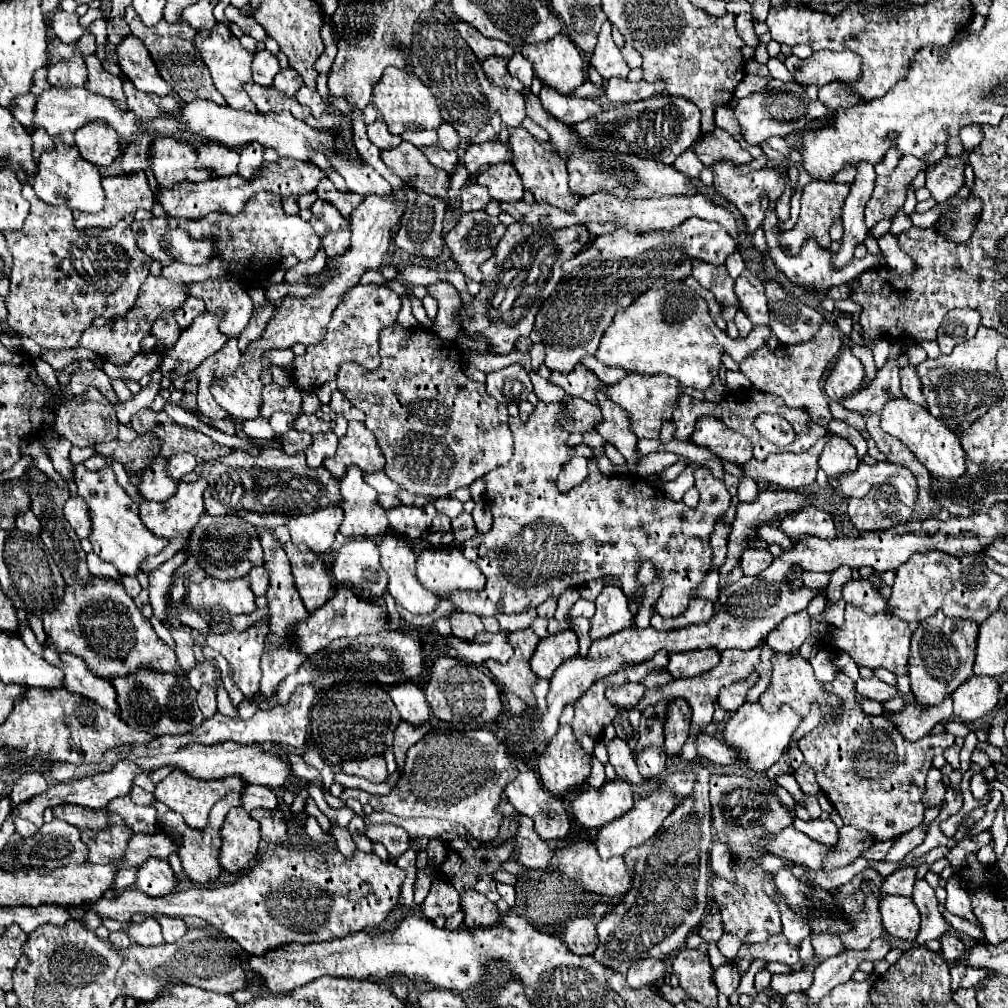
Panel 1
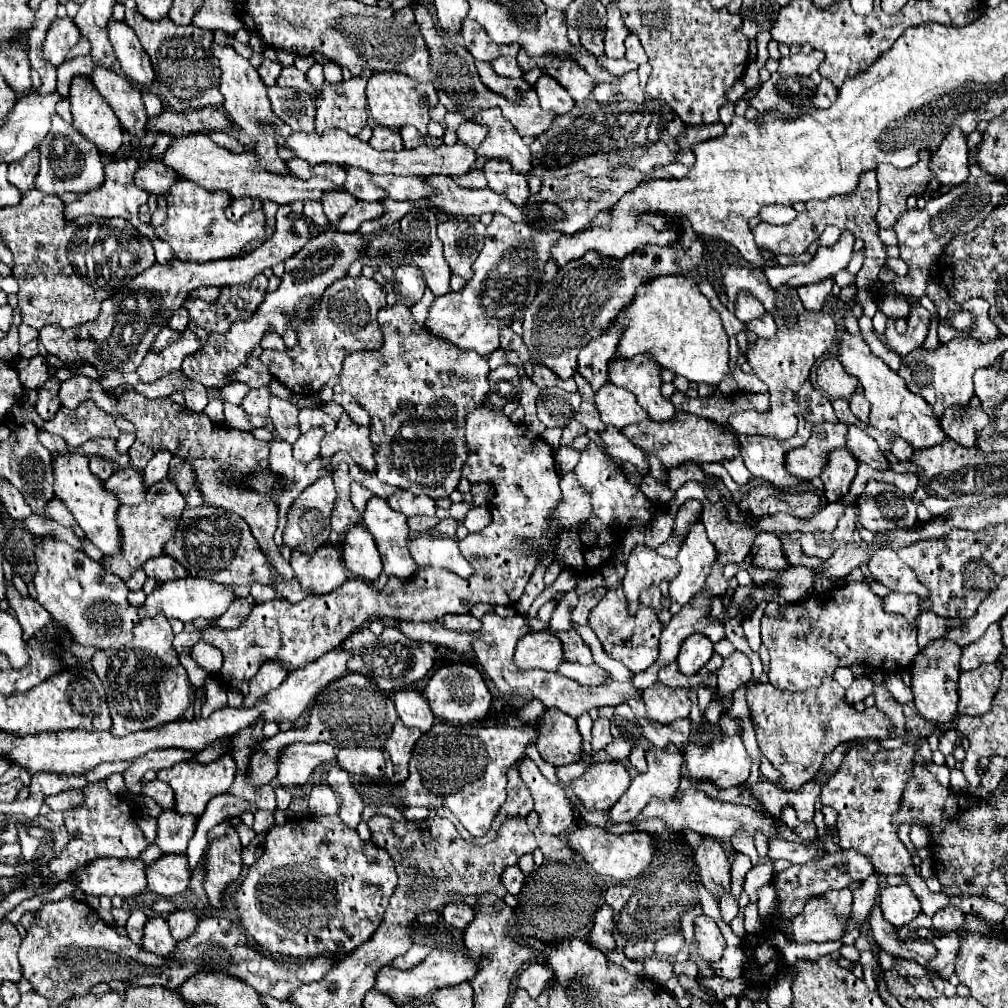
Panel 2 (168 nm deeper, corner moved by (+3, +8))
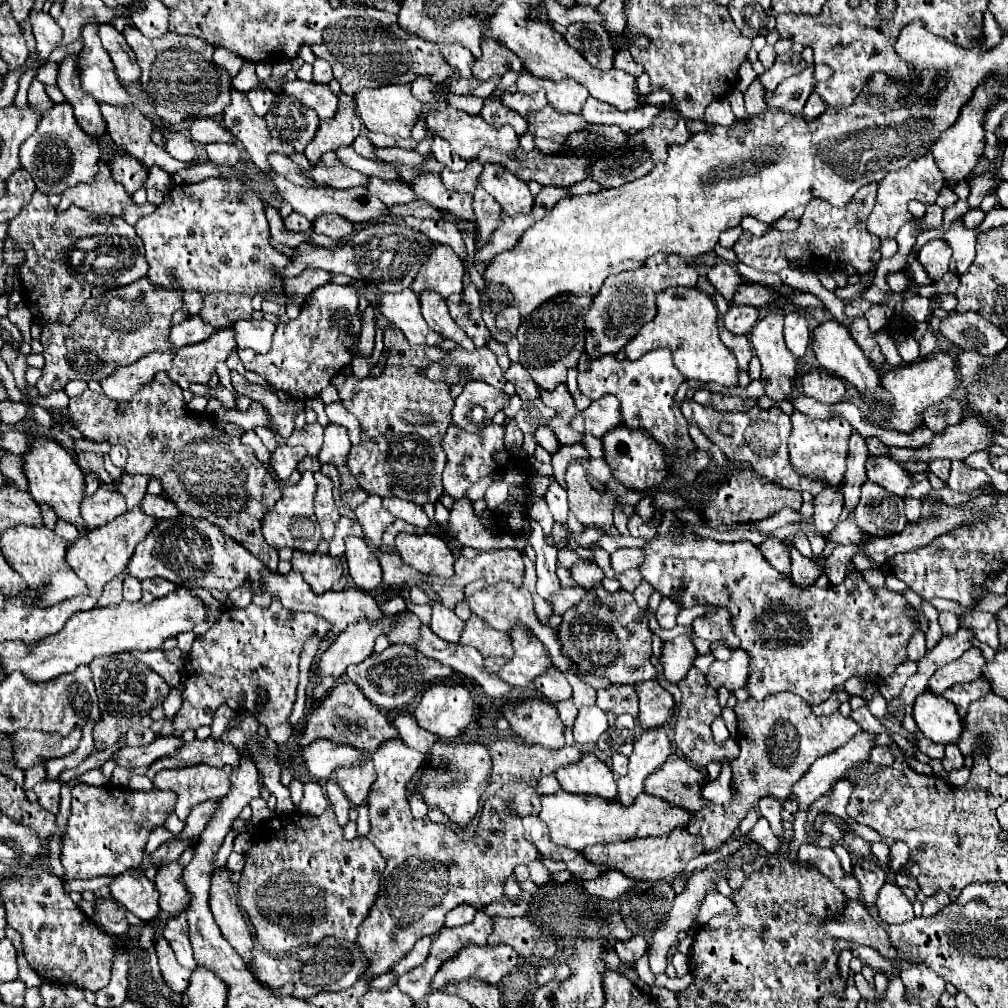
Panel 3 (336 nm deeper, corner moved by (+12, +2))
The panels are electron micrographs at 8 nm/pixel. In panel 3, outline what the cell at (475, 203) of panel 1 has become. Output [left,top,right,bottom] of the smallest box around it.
[440,159,482,193]

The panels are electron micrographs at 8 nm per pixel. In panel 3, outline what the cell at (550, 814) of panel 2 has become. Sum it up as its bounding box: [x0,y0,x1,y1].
[540,791,692,849]

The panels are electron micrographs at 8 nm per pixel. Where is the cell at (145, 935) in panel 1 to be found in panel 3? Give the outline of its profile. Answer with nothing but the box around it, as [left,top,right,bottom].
[156,937,190,993]

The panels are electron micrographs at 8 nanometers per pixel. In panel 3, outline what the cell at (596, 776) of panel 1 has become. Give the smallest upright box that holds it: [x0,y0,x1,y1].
[536,775,560,797]

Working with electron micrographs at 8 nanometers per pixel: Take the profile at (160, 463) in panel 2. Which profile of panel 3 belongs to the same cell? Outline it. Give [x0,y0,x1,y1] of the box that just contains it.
[116,473,150,511]

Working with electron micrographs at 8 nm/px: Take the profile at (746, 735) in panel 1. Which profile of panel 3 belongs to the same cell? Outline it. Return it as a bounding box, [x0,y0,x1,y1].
[644,755,704,811]

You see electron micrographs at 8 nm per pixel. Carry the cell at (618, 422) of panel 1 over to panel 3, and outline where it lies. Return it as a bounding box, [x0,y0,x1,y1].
[540,385,576,435]

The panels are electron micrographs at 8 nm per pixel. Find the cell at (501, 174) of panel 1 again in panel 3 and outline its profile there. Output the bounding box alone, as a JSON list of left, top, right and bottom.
[480,165,534,215]

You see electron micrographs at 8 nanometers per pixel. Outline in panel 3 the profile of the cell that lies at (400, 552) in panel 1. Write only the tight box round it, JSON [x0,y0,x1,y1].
[356,495,394,545]

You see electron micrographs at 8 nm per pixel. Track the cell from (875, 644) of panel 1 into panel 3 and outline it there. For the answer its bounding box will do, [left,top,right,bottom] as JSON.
[638,533,916,705]

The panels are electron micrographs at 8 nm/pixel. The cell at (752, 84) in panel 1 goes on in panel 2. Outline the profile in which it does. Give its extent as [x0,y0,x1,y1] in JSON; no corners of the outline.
[727,78,746,104]

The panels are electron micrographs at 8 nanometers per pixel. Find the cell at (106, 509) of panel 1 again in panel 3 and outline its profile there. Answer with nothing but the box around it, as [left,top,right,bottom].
[22,437,86,533]

